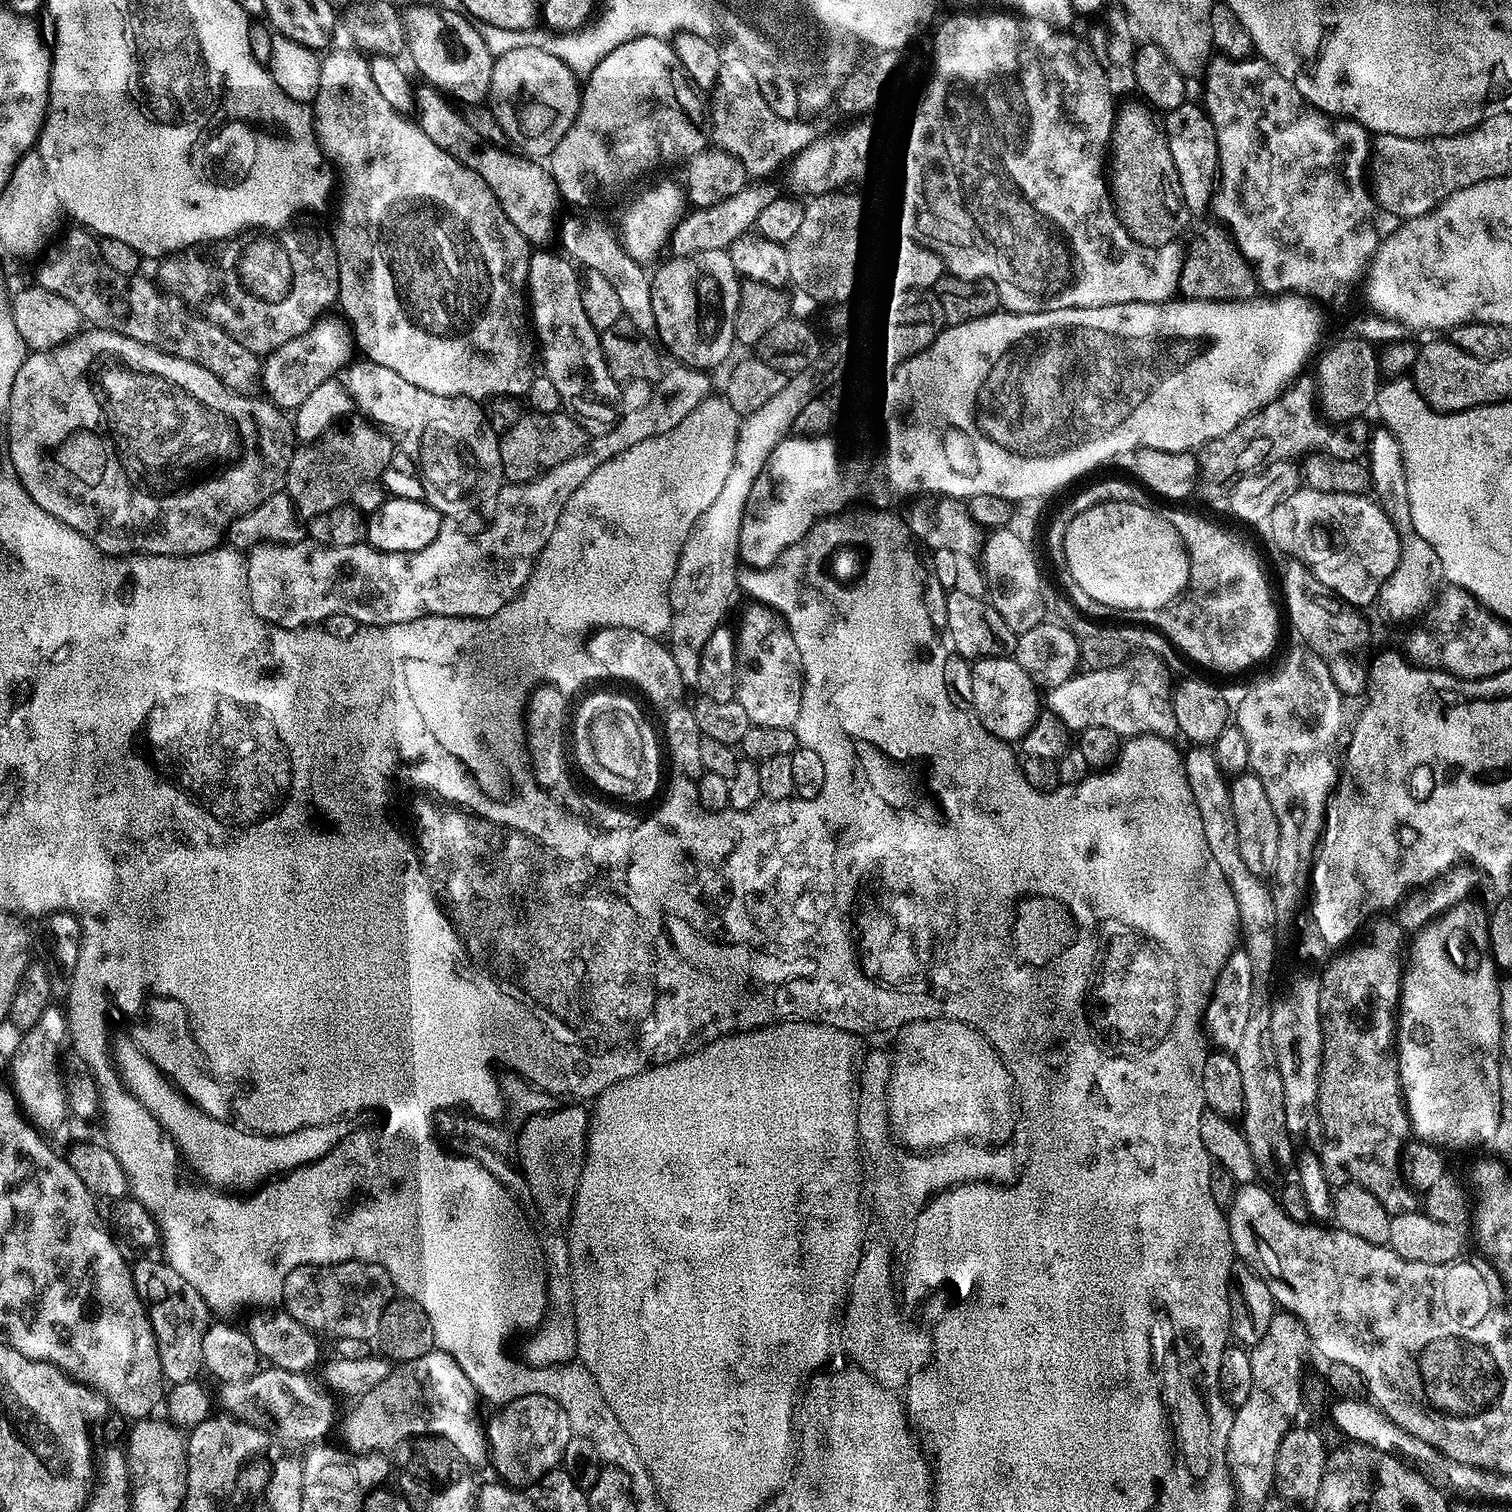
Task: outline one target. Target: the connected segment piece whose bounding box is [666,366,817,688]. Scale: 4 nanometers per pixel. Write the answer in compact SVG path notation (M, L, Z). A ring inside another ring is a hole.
M810 366L791 375L786 386L761 409L752 411L739 421L735 464L716 500L700 514L683 544L670 584L671 622L666 640L686 688L699 687L702 649L714 630L721 627L722 618L738 588L736 564L739 561L741 520L746 498L774 446L787 437L802 409L808 406L816 386L815 378L815 369Z

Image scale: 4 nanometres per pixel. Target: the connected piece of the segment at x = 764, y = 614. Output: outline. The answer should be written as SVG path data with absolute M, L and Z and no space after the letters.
M763 605L756 607L738 627L736 653L736 698L758 726L792 728L804 697L804 667L794 638L779 612Z

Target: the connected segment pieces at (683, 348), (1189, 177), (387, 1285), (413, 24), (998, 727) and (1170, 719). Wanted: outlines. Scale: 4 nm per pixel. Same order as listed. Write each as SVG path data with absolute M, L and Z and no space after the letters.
M675 256L666 261L651 277L652 293L650 303L654 310L654 322L657 323L655 339L664 343L664 348L673 356L673 361L686 368L712 370L720 356L712 352L716 348L716 339L720 336L720 288L716 280L703 268L699 259L691 256Z
M1186 102L1170 110L1162 120L1164 136L1168 140L1170 155L1174 158L1181 183L1182 198L1190 209L1207 209L1212 202L1212 193L1216 191L1220 163L1218 162L1218 138L1207 112L1199 103Z
M351 1260L341 1264L311 1264L298 1266L298 1270L290 1270L286 1274L286 1282L282 1286L283 1311L290 1313L295 1320L302 1322L317 1337L329 1336L329 1341L338 1338L362 1338L369 1342L376 1340L378 1322L382 1322L382 1310L394 1299L394 1289L390 1274L377 1264L367 1264L361 1260Z
M432 4L405 7L402 15L406 56L428 79L425 81L445 96L461 100L464 106L483 105L490 90L494 52L488 49L481 29L467 15L456 12L439 12Z
M987 656L972 664L974 678L974 715L990 734L1000 740L1018 742L1034 726L1042 711L1042 696L1036 683L1018 666L1015 658Z
M1152 654L1147 659L1148 668L1142 661L1132 658L1117 668L1097 672L1084 670L1071 676L1062 686L1047 689L1047 711L1053 712L1072 734L1090 726L1106 726L1106 730L1114 730L1121 738L1175 737L1178 729L1172 709L1174 679L1159 655Z

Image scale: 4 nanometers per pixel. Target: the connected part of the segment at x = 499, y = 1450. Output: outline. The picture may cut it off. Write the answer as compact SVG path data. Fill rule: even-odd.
M526 1394L526 1398L518 1398L493 1412L496 1412L493 1422L502 1424L502 1442L497 1442L498 1430L494 1426L489 1430L487 1427L486 1440L489 1445L493 1444L492 1468L509 1488L526 1488L563 1461L566 1442L570 1442L573 1434L566 1414L554 1398L546 1398L546 1394Z

